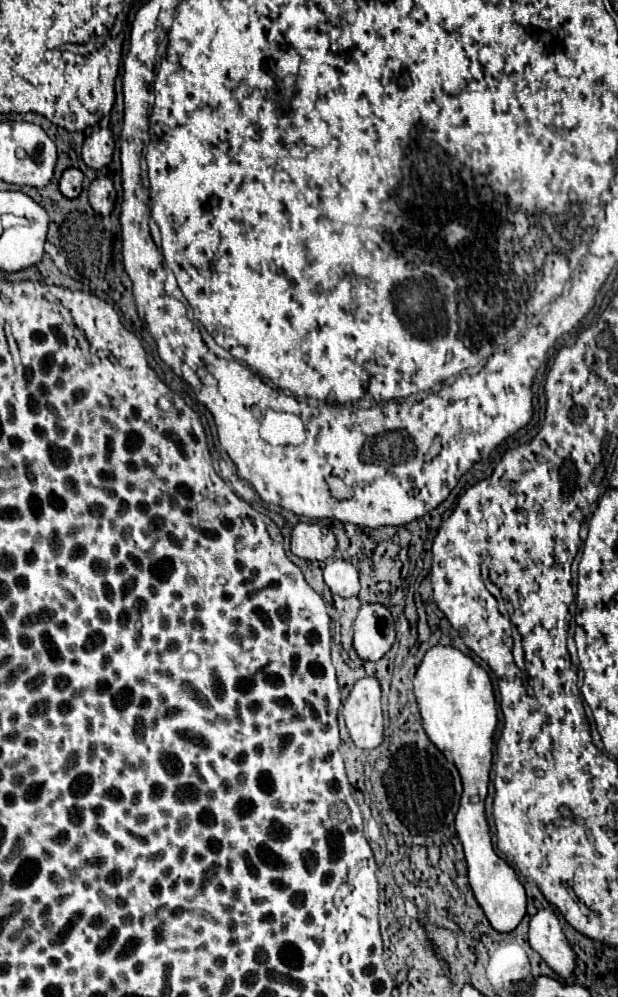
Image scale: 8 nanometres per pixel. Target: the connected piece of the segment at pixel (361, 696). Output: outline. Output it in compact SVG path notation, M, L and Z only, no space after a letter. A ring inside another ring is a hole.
M374 677L356 681L342 715L356 747L368 751L384 741L384 717L380 707L380 683Z

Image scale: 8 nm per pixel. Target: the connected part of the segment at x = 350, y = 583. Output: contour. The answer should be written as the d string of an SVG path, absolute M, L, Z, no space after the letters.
M330 559L324 567L324 581L332 593L340 597L354 597L360 591L358 569L342 559Z

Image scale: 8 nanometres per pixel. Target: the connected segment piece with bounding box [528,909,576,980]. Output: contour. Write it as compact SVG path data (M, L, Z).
M542 909L532 917L528 939L530 947L560 979L566 980L573 975L576 969L576 954L566 935L562 933L558 917L552 913L552 909Z

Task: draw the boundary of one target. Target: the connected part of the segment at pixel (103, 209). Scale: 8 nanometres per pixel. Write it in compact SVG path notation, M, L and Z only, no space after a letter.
M96 177L88 189L88 199L96 213L108 215L116 201L116 191L112 181L108 177Z

